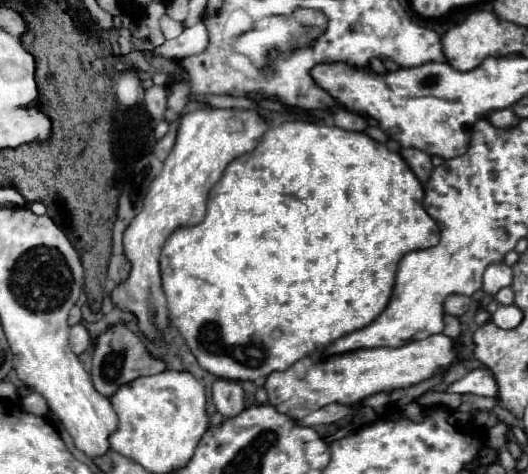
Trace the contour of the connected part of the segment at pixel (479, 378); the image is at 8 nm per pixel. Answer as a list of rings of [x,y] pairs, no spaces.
[[[476,368],[468,372],[462,380],[454,382],[448,392],[458,392],[458,394],[474,394],[474,396],[488,396],[494,398],[498,392],[494,374],[488,368]]]

